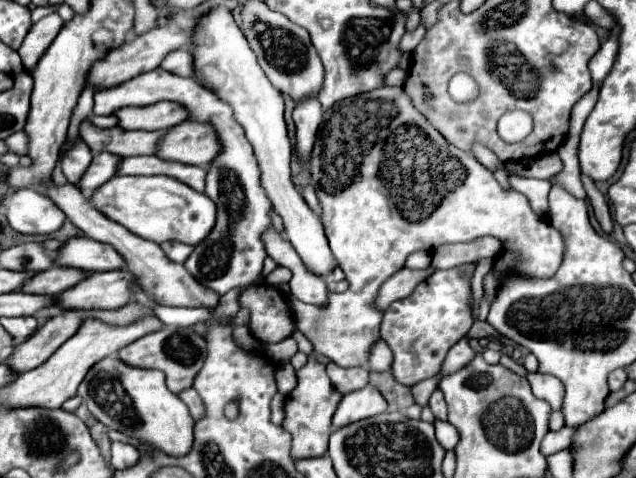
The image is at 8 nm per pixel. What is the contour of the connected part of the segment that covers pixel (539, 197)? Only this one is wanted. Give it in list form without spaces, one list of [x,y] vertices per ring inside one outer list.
[[[509,177],[509,183],[515,191],[523,193],[529,199],[529,205],[533,209],[533,213],[539,215],[539,219],[547,219],[549,217],[549,189],[551,183],[543,181],[543,179],[527,179],[527,177]]]

